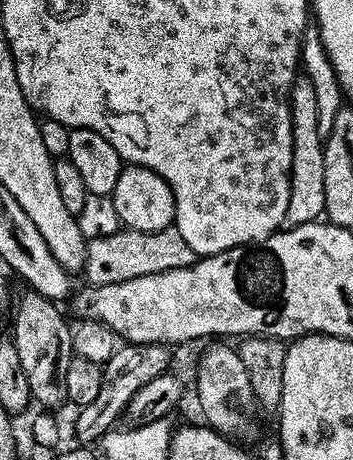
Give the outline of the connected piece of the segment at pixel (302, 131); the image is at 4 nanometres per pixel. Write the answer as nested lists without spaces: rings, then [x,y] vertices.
[[[297,79],[292,86],[292,185],[290,186],[290,206],[286,210],[289,225],[311,224],[324,216],[326,202],[326,162],[324,161],[324,141],[318,122],[318,98],[314,98],[314,86],[307,79]]]

